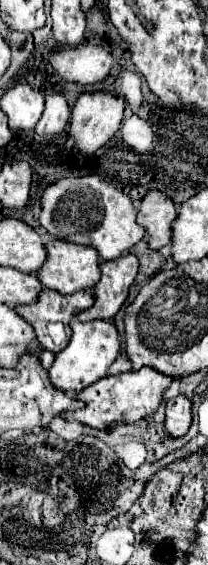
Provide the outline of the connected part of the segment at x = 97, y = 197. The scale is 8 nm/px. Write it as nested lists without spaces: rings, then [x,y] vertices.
[[[96,173],[58,179],[48,185],[42,191],[42,211],[38,223],[50,237],[94,247],[102,261],[128,253],[128,249],[146,235],[136,223],[136,209],[132,207],[130,197]]]

